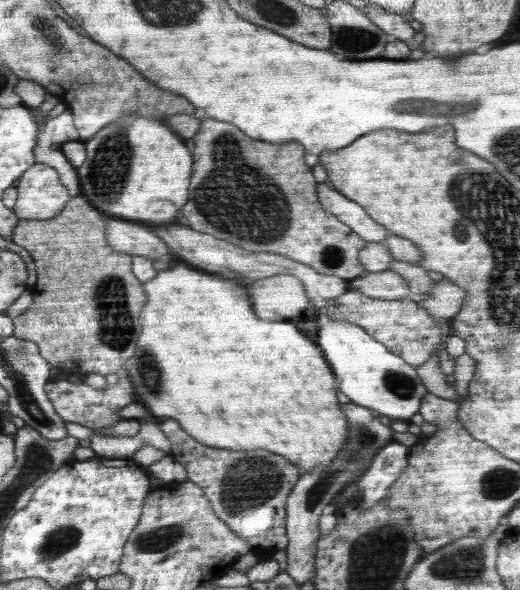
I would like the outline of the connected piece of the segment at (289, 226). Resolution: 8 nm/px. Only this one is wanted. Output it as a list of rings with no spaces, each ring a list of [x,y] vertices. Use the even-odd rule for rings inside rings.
[[[208,116],[202,118],[197,134],[191,154],[190,196],[180,210],[194,230],[253,253],[281,254],[320,274],[347,280],[363,275],[365,269],[358,256],[367,242],[323,210],[301,145],[255,141],[236,126]]]

